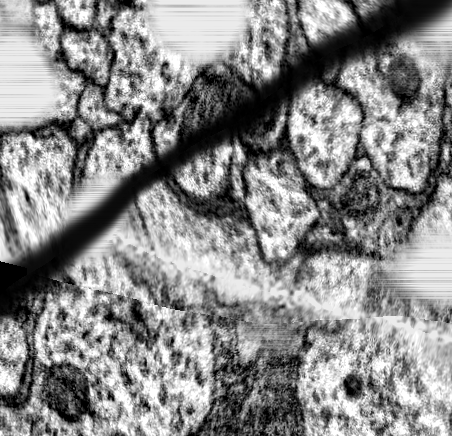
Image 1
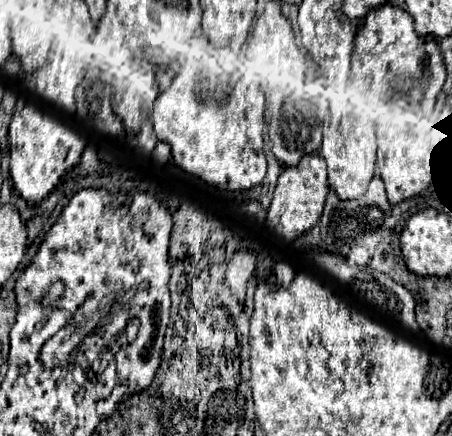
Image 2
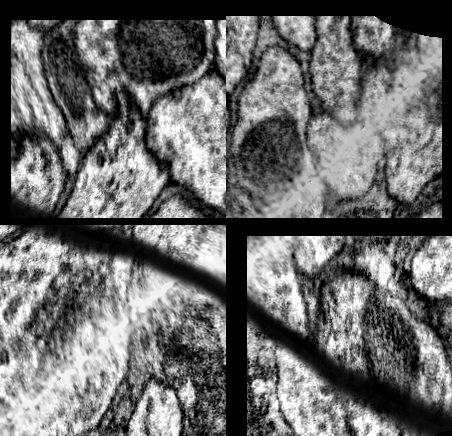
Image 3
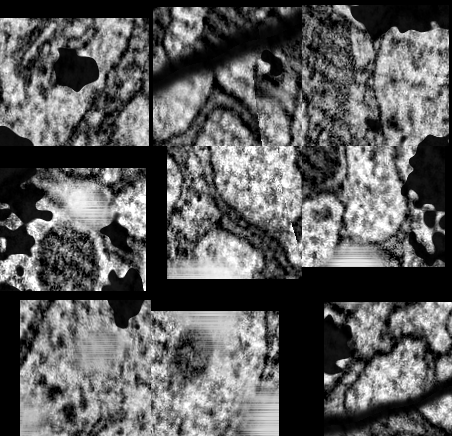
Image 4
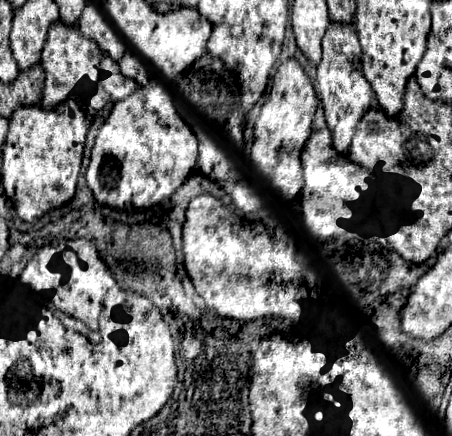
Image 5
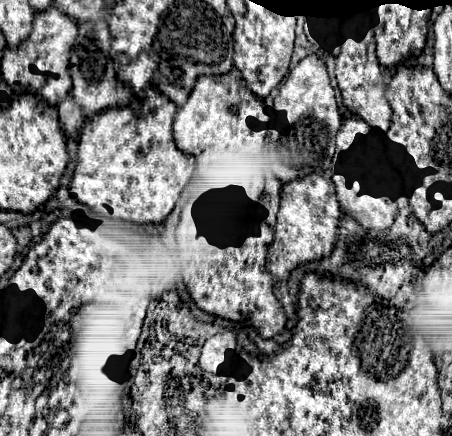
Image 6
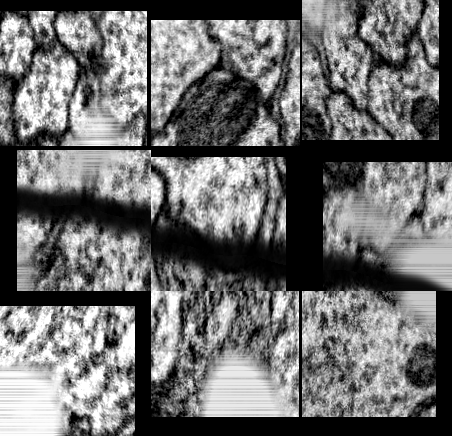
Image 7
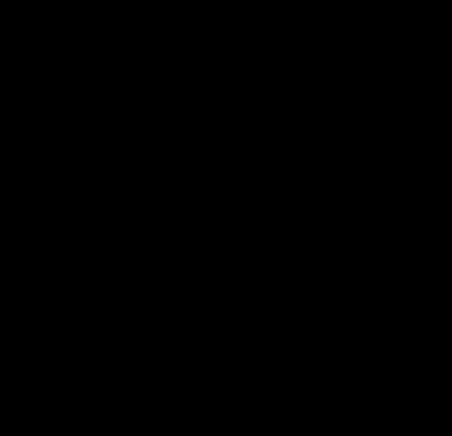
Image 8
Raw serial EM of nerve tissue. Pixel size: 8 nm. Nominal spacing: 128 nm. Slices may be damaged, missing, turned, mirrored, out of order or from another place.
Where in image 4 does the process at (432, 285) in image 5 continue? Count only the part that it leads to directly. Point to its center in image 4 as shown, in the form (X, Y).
(137, 211)

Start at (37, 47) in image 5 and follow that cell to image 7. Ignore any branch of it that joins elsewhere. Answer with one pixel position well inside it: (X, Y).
(12, 52)

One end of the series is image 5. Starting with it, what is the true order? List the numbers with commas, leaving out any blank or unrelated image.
5, 1, 7, 2, 6, 3, 4

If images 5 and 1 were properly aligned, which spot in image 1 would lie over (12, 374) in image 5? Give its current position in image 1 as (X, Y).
(61, 374)

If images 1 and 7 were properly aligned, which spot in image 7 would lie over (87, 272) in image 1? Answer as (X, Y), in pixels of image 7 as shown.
(121, 250)

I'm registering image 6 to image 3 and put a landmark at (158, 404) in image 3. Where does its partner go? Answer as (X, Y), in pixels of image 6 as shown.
(129, 433)

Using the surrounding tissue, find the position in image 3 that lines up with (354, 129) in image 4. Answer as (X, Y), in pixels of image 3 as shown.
(259, 423)

